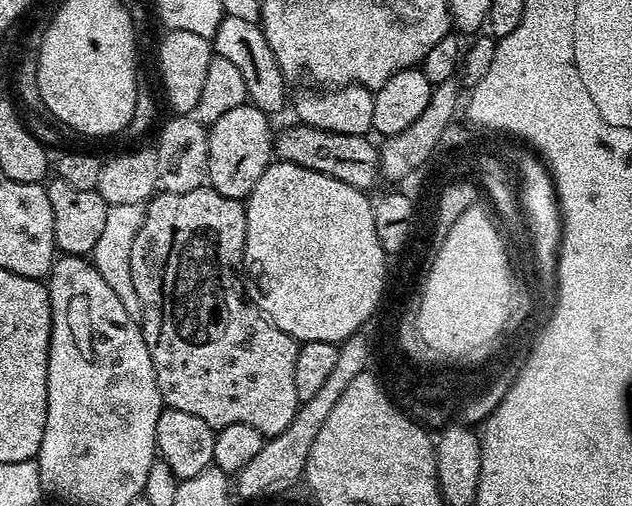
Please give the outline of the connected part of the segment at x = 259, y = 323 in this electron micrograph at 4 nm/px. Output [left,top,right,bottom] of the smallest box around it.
[129,185,300,437]

